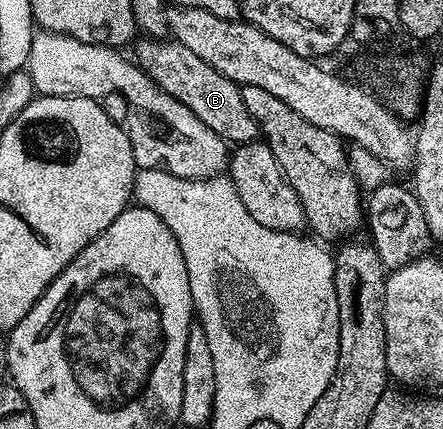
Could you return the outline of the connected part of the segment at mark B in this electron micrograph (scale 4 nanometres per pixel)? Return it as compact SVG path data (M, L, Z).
M144 37L138 39L136 44L133 53L136 63L167 95L189 107L203 124L209 125L225 142L236 146L254 142L260 137L259 126L245 106L242 87L222 76L211 64L206 64L201 56L194 55L189 48L174 40Z

